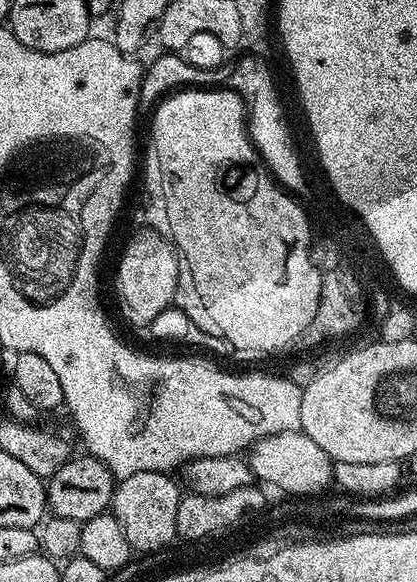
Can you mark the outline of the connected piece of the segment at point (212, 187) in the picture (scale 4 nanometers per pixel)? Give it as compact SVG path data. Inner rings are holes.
M185 88L172 96L166 97L152 111L153 125L151 131L157 138L157 151L161 158L161 167L165 171L165 190L169 190L169 222L173 222L173 234L177 234L177 247L180 256L188 256L189 266L193 266L193 278L197 278L197 290L201 290L201 298L205 298L205 306L209 306L209 314L217 318L217 326L229 334L230 347L237 350L281 350L293 346L293 334L313 318L313 306L317 306L317 274L313 274L313 266L309 266L309 254L305 254L305 222L301 222L301 214L273 190L273 185L265 174L261 174L261 166L257 166L257 158L253 158L253 140L245 131L247 115L241 97L231 88Z

